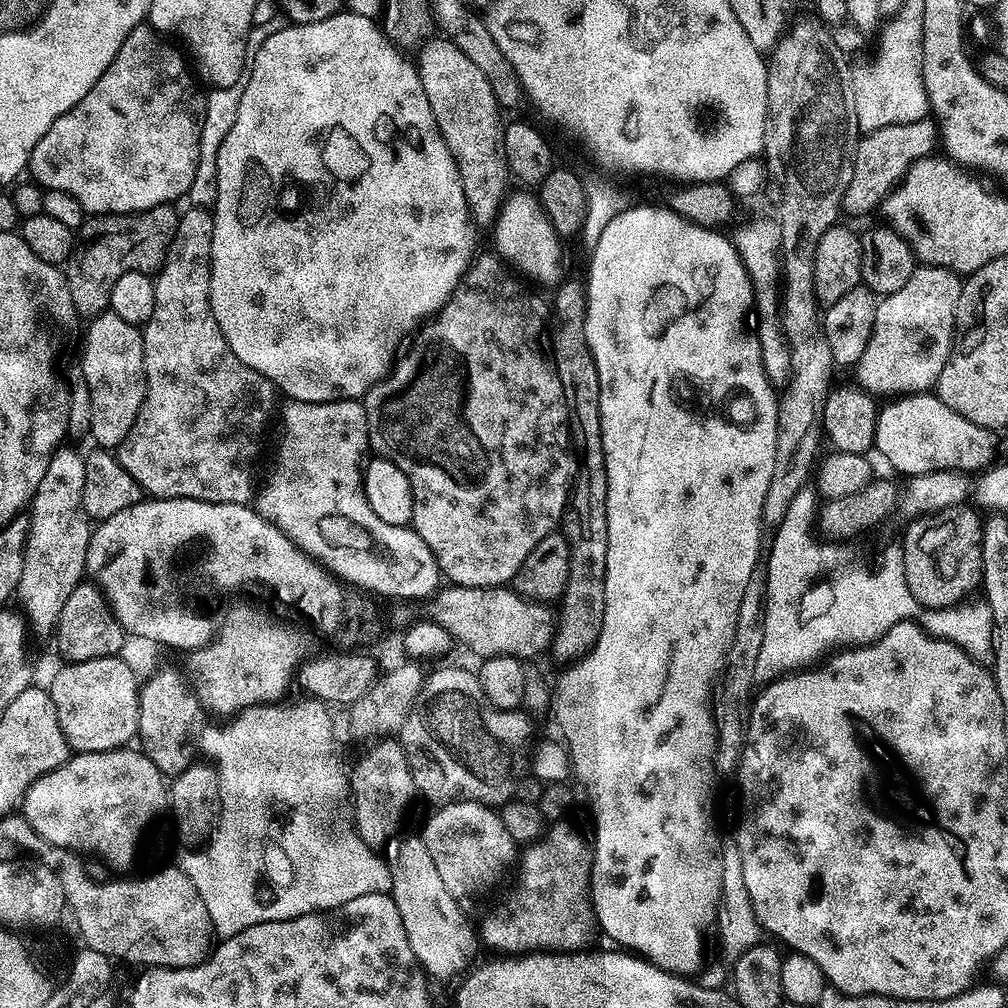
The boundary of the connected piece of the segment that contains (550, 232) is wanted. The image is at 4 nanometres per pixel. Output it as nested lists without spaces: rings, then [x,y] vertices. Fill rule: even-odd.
[[[520,190],[507,197],[496,215],[496,248],[501,260],[507,262],[521,277],[529,276],[540,284],[556,286],[565,279],[562,237],[554,230],[550,218],[544,213],[539,199],[531,191]]]

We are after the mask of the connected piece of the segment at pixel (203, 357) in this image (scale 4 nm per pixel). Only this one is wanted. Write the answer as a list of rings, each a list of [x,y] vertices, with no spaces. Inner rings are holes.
[[[195,206],[185,207],[185,212],[179,213],[176,222],[176,233],[168,247],[168,253],[164,259],[164,265],[154,276],[154,312],[148,323],[143,325],[144,333],[144,373],[146,374],[146,394],[142,406],[138,410],[138,416],[126,438],[115,449],[114,455],[120,461],[120,465],[138,482],[149,497],[157,500],[173,500],[174,498],[190,498],[201,500],[211,504],[248,504],[254,496],[254,484],[252,488],[252,463],[260,452],[260,435],[272,416],[272,407],[276,404],[277,389],[258,370],[246,366],[242,358],[230,350],[222,330],[218,330],[218,322],[214,322],[214,310],[210,306],[210,274],[212,273],[212,239],[214,238],[214,215],[208,208]]]

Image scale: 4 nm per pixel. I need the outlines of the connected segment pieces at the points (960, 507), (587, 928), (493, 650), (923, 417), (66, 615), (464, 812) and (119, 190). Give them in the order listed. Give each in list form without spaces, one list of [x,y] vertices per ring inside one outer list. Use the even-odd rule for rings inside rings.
[[[967,503],[951,504],[949,508],[943,508],[926,516],[915,517],[909,524],[912,525],[904,532],[902,551],[904,554],[904,569],[906,570],[906,586],[910,586],[910,594],[914,594],[914,598],[918,598],[921,608],[954,608],[957,604],[967,601],[971,597],[968,595],[975,588],[977,591],[982,584],[982,534],[984,533],[984,520],[982,519],[981,513]]]
[[[556,822],[539,838],[523,849],[518,860],[520,877],[516,889],[478,924],[478,936],[496,954],[527,954],[529,952],[579,952],[587,949],[592,935],[597,935],[596,911],[592,905],[592,849],[584,836],[568,822]]]
[[[444,586],[435,593],[435,600],[434,620],[438,626],[444,627],[453,641],[461,640],[476,658],[514,656],[528,662],[531,656],[549,651],[554,631],[553,613],[548,613],[543,603],[528,600],[511,587]]]
[[[909,394],[896,399],[879,409],[876,414],[875,451],[884,455],[884,460],[904,478],[921,476],[927,472],[963,472],[976,474],[987,469],[997,459],[996,436],[991,428],[983,428],[950,410],[946,402],[942,402],[934,394]]]
[[[82,582],[74,586],[70,598],[62,606],[62,614],[58,618],[54,629],[54,641],[56,648],[65,657],[65,661],[73,664],[90,662],[94,658],[106,658],[107,656],[120,656],[126,633],[118,618],[108,607],[108,599],[103,592],[91,582]]]
[[[476,800],[450,801],[434,811],[420,837],[452,897],[466,900],[468,896],[486,891],[501,878],[511,863],[515,863],[517,841],[491,805]]]
[[[145,22],[145,23],[142,23],[142,24],[140,24],[140,25],[139,25],[139,26],[137,26],[137,27],[136,27],[136,28],[135,28],[135,29],[134,29],[134,30],[130,30],[130,34],[129,34],[129,35],[128,35],[128,37],[127,37],[127,38],[126,38],[126,42],[122,42],[122,50],[118,50],[118,54],[114,54],[114,62],[110,62],[110,66],[106,66],[106,74],[102,74],[102,78],[98,78],[98,82],[94,82],[94,86],[93,86],[93,87],[92,87],[92,88],[91,88],[91,90],[89,90],[89,91],[88,91],[88,93],[87,93],[87,94],[86,94],[86,98],[82,98],[82,99],[81,99],[81,100],[79,100],[79,102],[78,102],[78,103],[77,103],[77,104],[75,104],[75,105],[74,105],[74,106],[73,106],[73,108],[71,108],[71,110],[70,110],[70,111],[68,111],[68,112],[67,112],[67,113],[66,113],[66,114],[62,114],[62,115],[61,115],[61,116],[59,116],[59,118],[57,118],[57,119],[56,119],[56,120],[55,120],[55,122],[53,122],[53,123],[52,123],[52,125],[51,125],[51,126],[50,126],[50,130],[46,130],[46,134],[42,134],[42,138],[41,138],[41,139],[40,139],[40,141],[39,141],[39,142],[38,142],[38,146],[34,146],[34,150],[33,150],[33,151],[32,151],[32,156],[31,156],[31,157],[30,157],[30,158],[29,158],[29,160],[28,160],[28,168],[29,168],[29,169],[30,169],[30,173],[31,173],[31,172],[32,172],[32,176],[33,176],[33,177],[32,177],[32,176],[31,176],[31,179],[32,179],[32,180],[33,180],[33,181],[35,181],[35,183],[36,183],[36,184],[37,184],[37,185],[39,185],[39,187],[40,187],[40,188],[41,188],[41,189],[44,189],[44,190],[47,190],[47,189],[49,189],[49,188],[57,188],[57,189],[58,189],[58,190],[66,190],[66,194],[70,194],[70,198],[74,198],[74,202],[78,202],[78,206],[82,206],[82,207],[83,207],[83,208],[84,208],[84,211],[85,211],[85,213],[88,213],[88,214],[119,214],[119,213],[121,213],[121,212],[145,212],[145,211],[146,211],[146,210],[150,210],[150,209],[151,209],[151,208],[153,208],[153,207],[154,207],[154,206],[158,206],[158,205],[159,205],[159,204],[172,204],[172,203],[173,203],[173,202],[176,202],[176,199],[178,199],[178,198],[179,198],[179,196],[180,196],[180,199],[181,199],[181,198],[184,198],[184,197],[187,197],[187,195],[188,195],[188,191],[189,191],[189,190],[190,190],[190,182],[194,182],[194,170],[198,170],[198,154],[199,154],[199,153],[200,153],[200,131],[201,131],[201,130],[202,130],[202,122],[203,122],[203,121],[204,121],[204,101],[205,101],[205,99],[206,99],[206,96],[205,96],[205,93],[204,93],[204,92],[203,92],[203,91],[202,91],[202,92],[201,92],[201,93],[200,93],[200,88],[201,88],[201,85],[200,85],[200,84],[199,84],[199,83],[197,83],[197,81],[196,81],[196,80],[195,80],[195,79],[194,79],[194,76],[193,76],[193,73],[192,73],[192,72],[191,72],[191,71],[190,71],[190,68],[189,68],[189,72],[190,72],[190,73],[188,73],[188,68],[187,68],[187,66],[186,66],[186,65],[184,65],[184,60],[183,60],[183,58],[182,58],[182,57],[180,57],[180,52],[179,52],[179,50],[178,50],[178,49],[176,49],[176,48],[175,48],[175,46],[174,46],[174,45],[172,45],[172,44],[167,44],[167,42],[166,42],[166,41],[164,41],[164,40],[167,40],[167,39],[165,39],[165,37],[164,37],[164,36],[163,36],[163,35],[161,35],[161,33],[159,33],[159,32],[157,32],[157,31],[156,31],[156,29],[155,29],[155,28],[153,28],[153,27],[152,27],[152,25],[151,25],[151,24],[149,24],[149,23],[147,23],[147,22]]]

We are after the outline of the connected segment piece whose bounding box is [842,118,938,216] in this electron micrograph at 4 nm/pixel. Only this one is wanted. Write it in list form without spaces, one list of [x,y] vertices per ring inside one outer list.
[[[925,118],[913,124],[882,126],[878,130],[861,135],[854,144],[852,181],[844,191],[843,207],[856,216],[864,216],[881,207],[885,196],[899,183],[909,165],[918,158],[933,155],[938,144],[938,133],[931,119]]]

